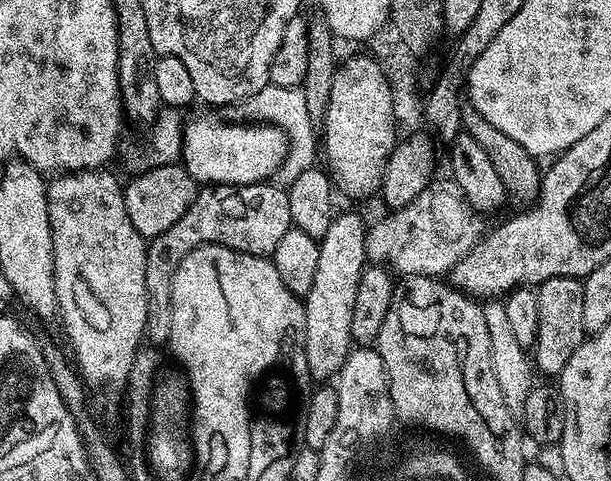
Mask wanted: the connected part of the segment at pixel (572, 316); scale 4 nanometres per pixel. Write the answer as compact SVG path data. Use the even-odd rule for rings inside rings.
M554 276L535 287L538 308L536 309L534 366L539 373L541 370L544 374L558 376L562 372L562 368L566 368L566 360L570 360L570 356L574 356L574 352L583 344L586 337L583 328L583 288L584 283L581 279L571 278L570 276Z

